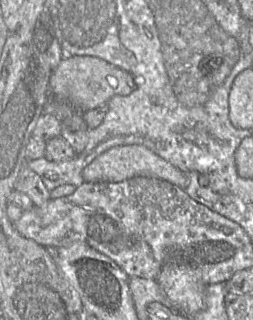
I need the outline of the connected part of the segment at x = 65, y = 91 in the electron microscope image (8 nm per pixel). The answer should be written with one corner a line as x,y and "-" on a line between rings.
65,56
52,73
49,81
50,94
60,101
85,112
107,103
114,95
128,95
135,83
132,75
107,61
93,56

